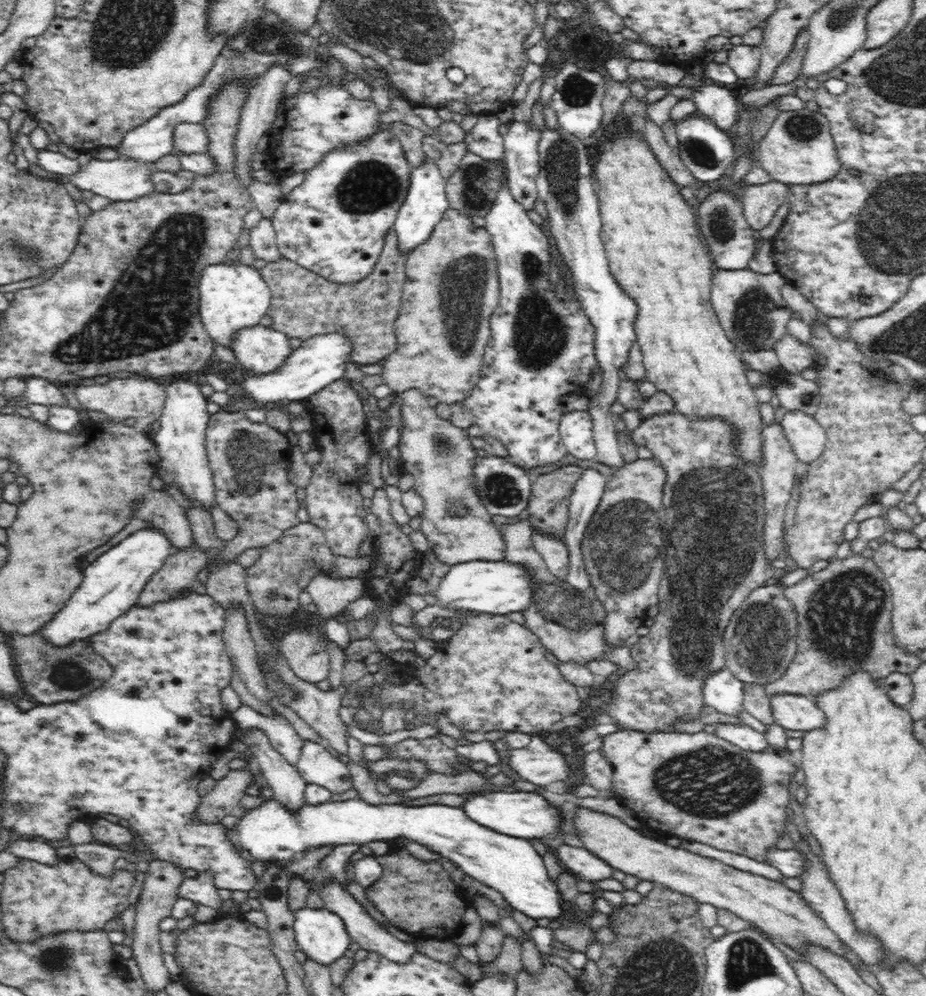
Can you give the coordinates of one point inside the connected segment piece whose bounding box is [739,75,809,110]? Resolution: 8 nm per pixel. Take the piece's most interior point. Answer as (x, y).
(756, 98)

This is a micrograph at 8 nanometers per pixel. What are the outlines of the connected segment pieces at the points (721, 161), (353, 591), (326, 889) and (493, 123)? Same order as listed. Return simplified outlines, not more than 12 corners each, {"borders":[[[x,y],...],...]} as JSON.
{"borders":[[[710,120],[675,125],[677,152],[699,184],[720,180],[737,157]],[[317,575],[306,590],[318,609],[316,620],[341,614],[368,596],[362,577],[336,580]],[[329,878],[317,891],[364,950],[406,963],[415,944],[399,940]],[[478,114],[466,134],[468,151],[506,167],[495,114]]]}

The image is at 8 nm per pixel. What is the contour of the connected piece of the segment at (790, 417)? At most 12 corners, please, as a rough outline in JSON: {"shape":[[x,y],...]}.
{"shape":[[788,411],[780,424],[800,462],[822,454],[827,434],[814,416]]}

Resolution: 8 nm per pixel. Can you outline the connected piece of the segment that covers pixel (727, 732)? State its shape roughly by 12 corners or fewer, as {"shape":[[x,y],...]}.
{"shape":[[716,724],[715,735],[744,751],[760,752],[770,746],[750,726]]}

